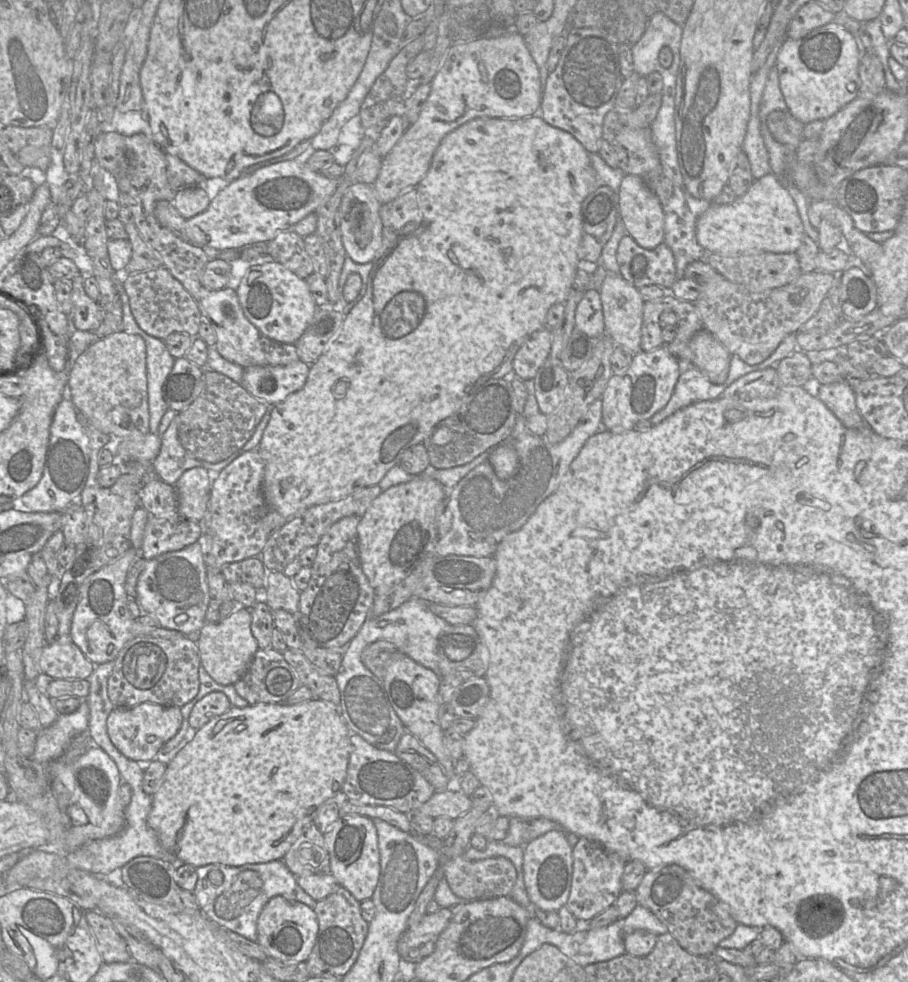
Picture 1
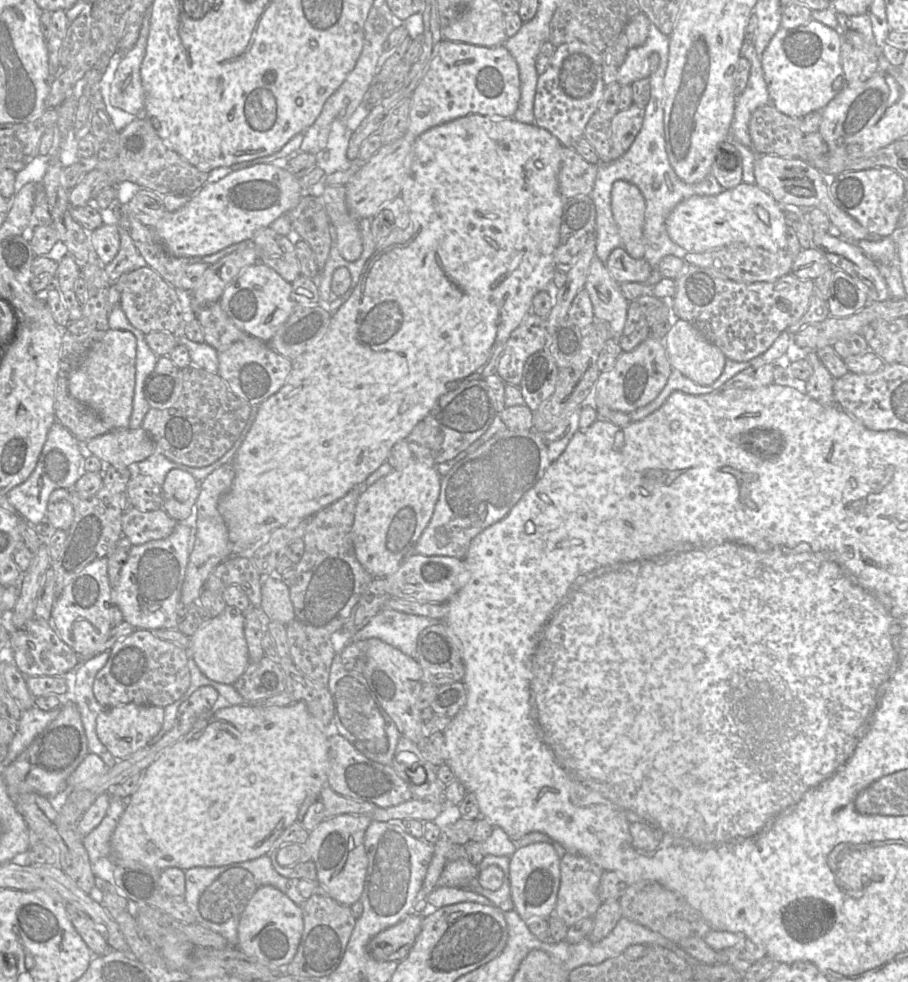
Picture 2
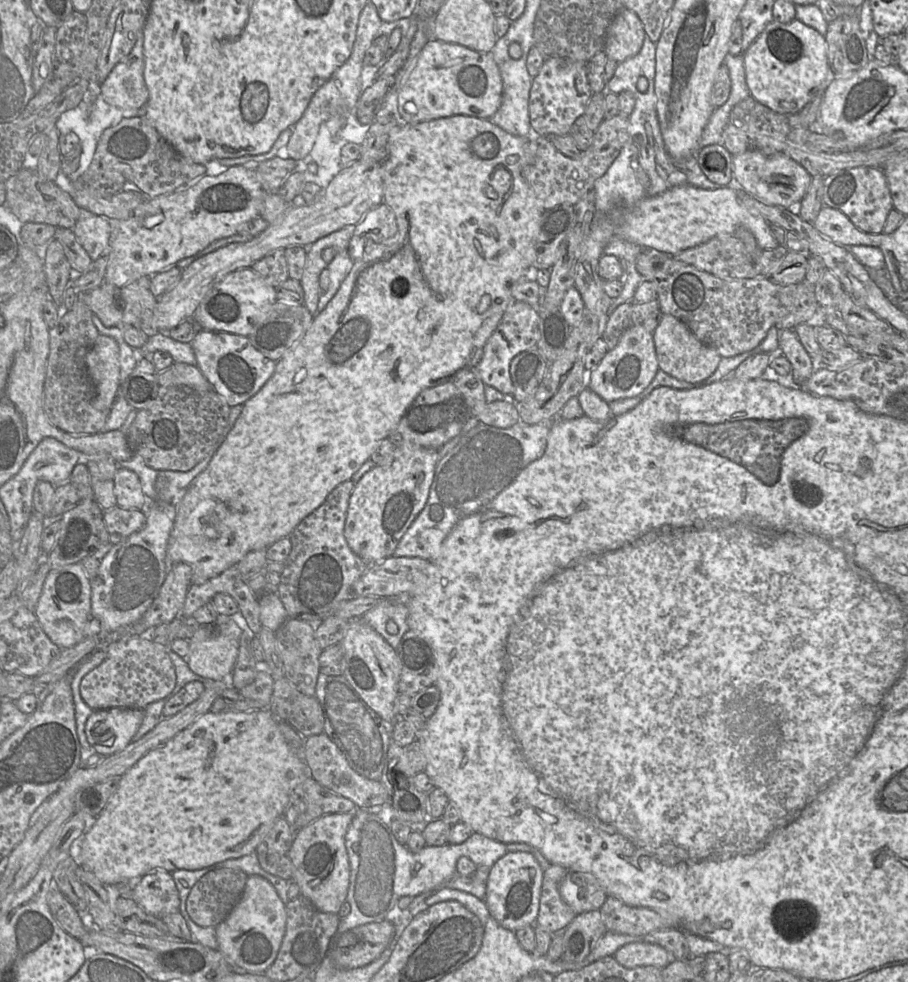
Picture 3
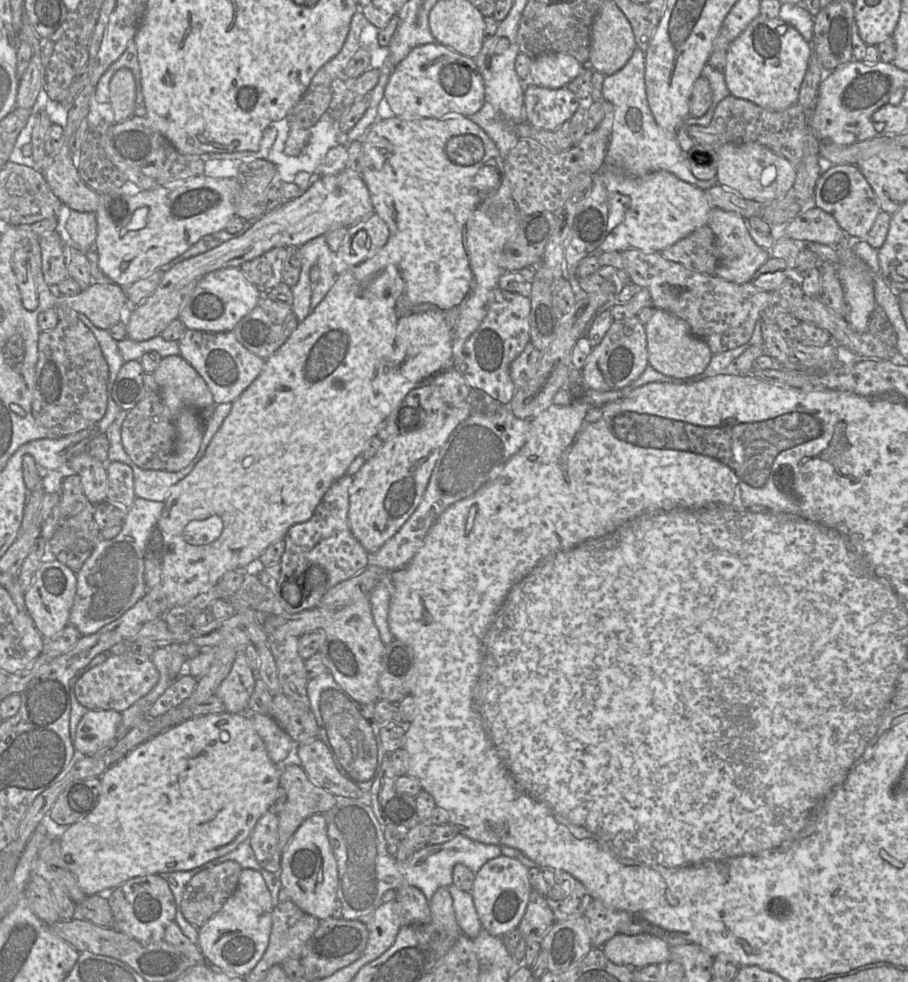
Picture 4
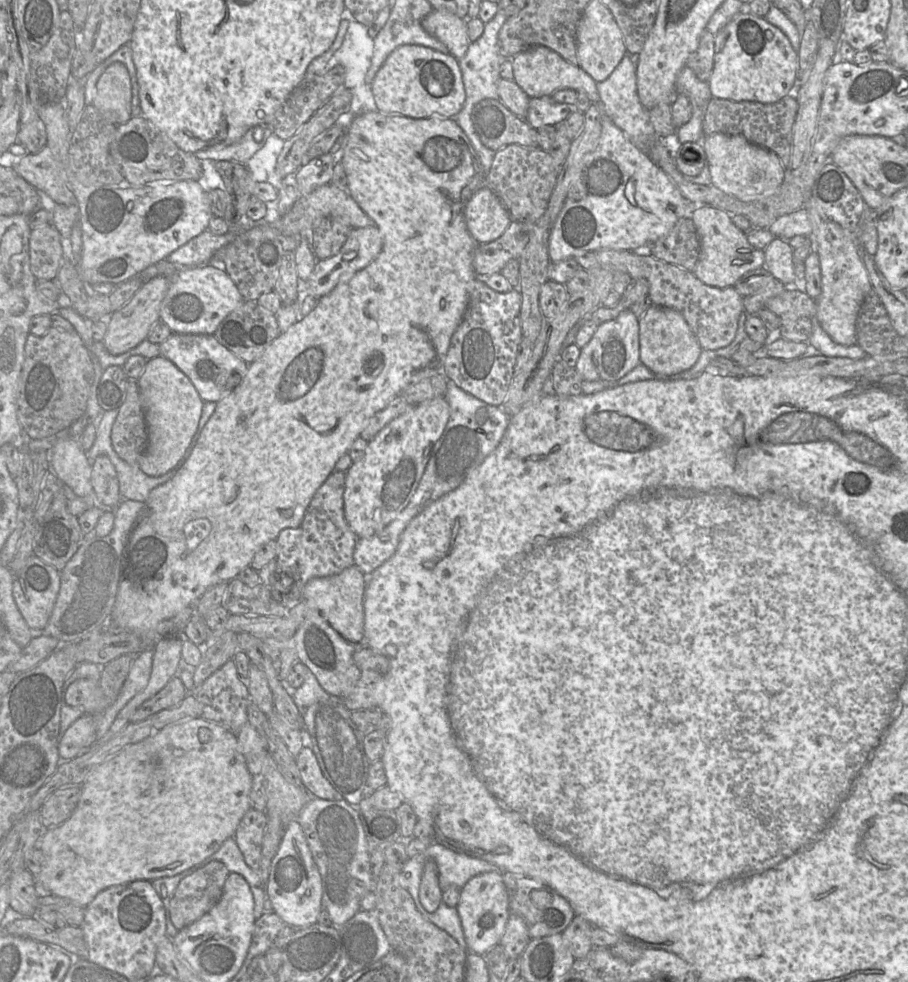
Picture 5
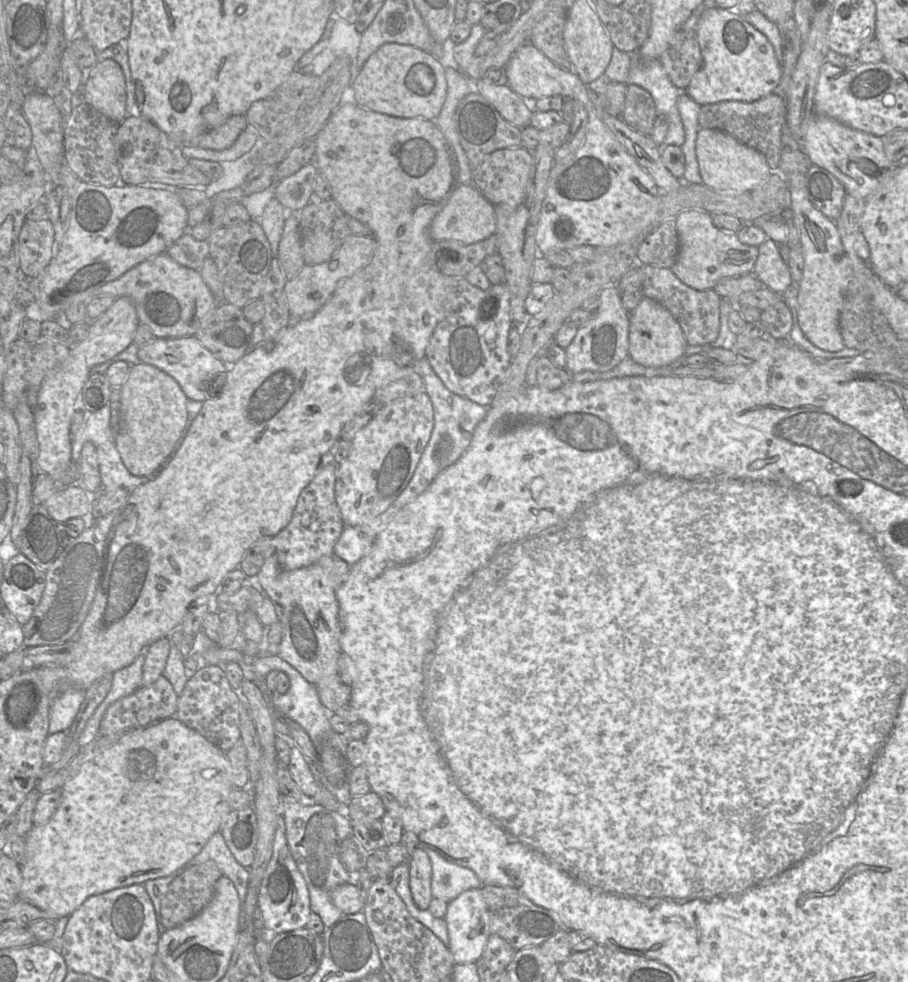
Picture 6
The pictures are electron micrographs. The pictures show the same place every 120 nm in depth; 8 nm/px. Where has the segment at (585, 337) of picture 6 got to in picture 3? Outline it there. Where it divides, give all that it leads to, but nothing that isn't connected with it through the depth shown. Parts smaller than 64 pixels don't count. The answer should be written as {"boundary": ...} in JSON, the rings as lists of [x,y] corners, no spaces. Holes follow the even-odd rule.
{"boundary":[[[632,324],[620,337],[617,345],[609,349],[599,365],[587,372],[587,387],[607,403],[630,398],[642,393],[659,370],[653,333],[642,324]]]}

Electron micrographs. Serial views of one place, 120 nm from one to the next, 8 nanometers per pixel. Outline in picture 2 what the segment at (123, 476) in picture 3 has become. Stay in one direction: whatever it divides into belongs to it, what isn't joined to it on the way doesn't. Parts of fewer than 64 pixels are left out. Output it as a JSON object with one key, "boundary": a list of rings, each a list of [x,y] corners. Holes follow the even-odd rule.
{"boundary":[[[133,476],[127,484],[129,506],[142,512],[163,507],[162,488],[150,476]]]}

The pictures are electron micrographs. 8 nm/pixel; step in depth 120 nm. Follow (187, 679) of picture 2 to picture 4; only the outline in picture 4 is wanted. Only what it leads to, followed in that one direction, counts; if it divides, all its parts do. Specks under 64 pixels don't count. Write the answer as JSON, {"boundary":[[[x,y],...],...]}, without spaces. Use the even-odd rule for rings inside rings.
{"boundary":[[[130,651],[109,655],[107,660],[85,672],[76,682],[74,692],[78,702],[89,710],[123,712],[148,694],[159,680],[159,673],[149,656],[137,656]]]}

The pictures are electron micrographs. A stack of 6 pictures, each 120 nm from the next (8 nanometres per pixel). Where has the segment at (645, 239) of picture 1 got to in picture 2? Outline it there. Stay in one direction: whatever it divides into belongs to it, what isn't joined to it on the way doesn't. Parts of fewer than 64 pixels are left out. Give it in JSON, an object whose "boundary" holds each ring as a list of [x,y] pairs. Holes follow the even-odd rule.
{"boundary":[[[625,180],[612,185],[611,208],[619,229],[622,247],[633,258],[643,258],[645,240],[645,199],[637,186]]]}

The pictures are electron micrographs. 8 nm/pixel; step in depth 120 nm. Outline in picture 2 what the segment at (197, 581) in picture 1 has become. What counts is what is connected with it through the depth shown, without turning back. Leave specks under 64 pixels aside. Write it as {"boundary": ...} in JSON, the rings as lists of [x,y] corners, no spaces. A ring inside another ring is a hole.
{"boundary":[[[177,522],[167,538],[131,547],[120,571],[119,581],[111,593],[113,604],[121,611],[125,622],[136,629],[177,630],[179,618],[185,609],[181,602],[181,591],[195,538],[195,531]]]}

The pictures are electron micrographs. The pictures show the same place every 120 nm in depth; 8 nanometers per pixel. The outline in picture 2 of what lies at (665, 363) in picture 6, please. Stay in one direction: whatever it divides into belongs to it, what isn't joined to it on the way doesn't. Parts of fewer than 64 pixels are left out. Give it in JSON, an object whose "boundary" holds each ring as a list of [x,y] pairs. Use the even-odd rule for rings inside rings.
{"boundary":[[[675,319],[663,342],[672,368],[680,371],[695,383],[711,385],[722,374],[726,356],[688,321]]]}

